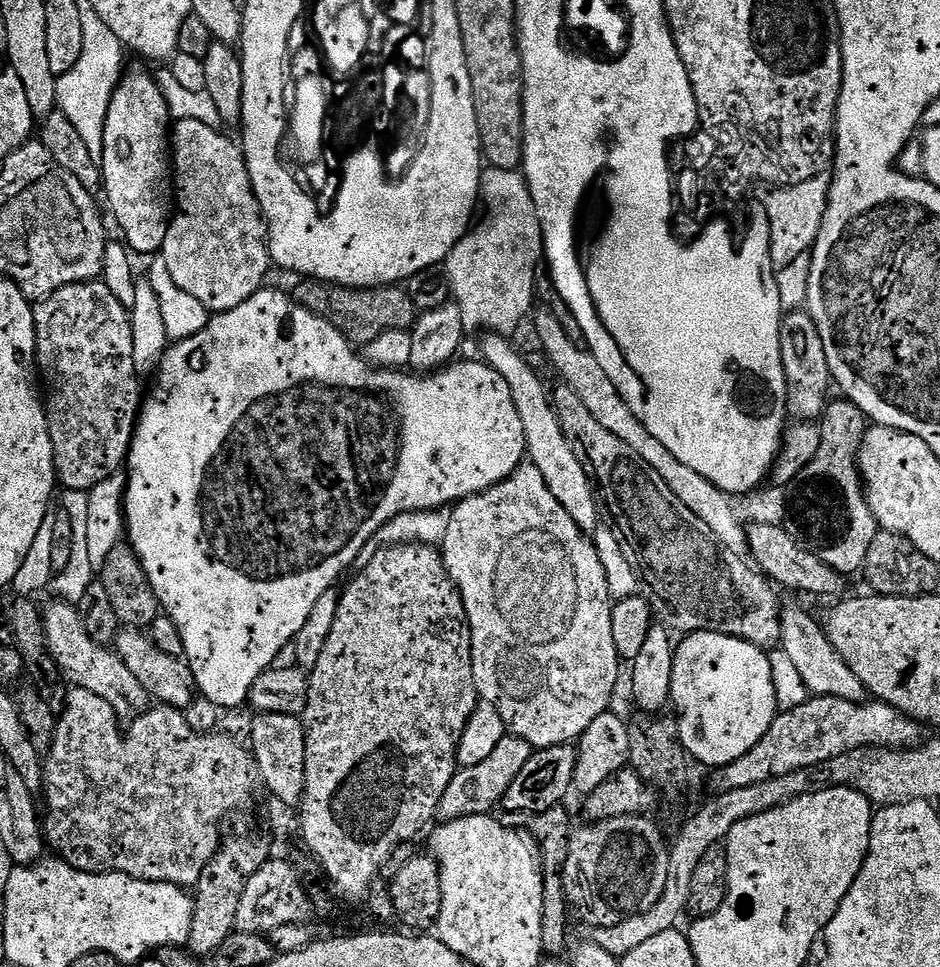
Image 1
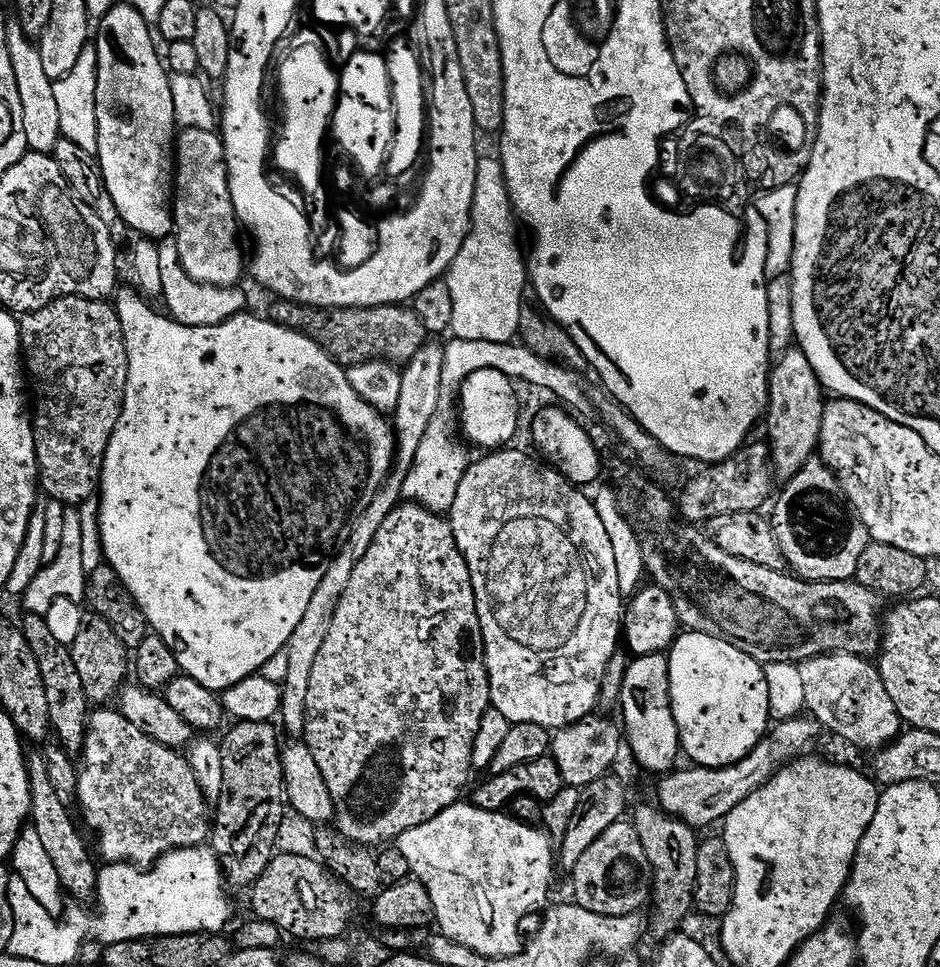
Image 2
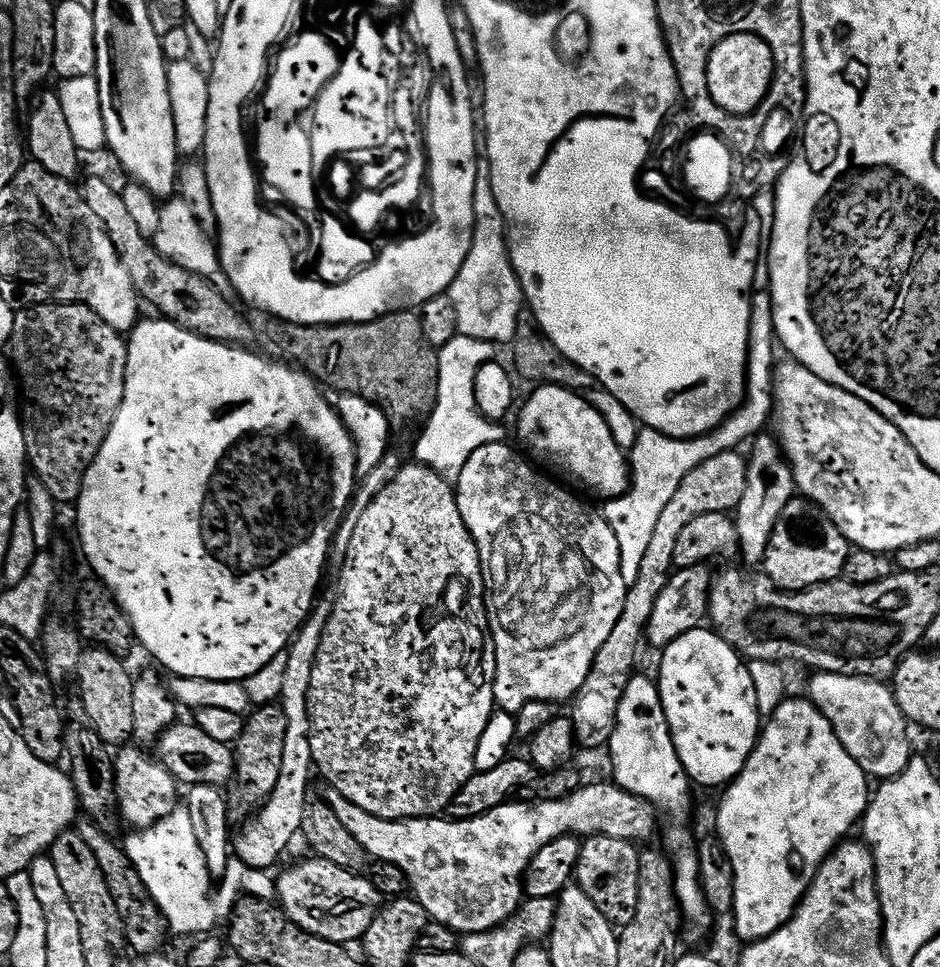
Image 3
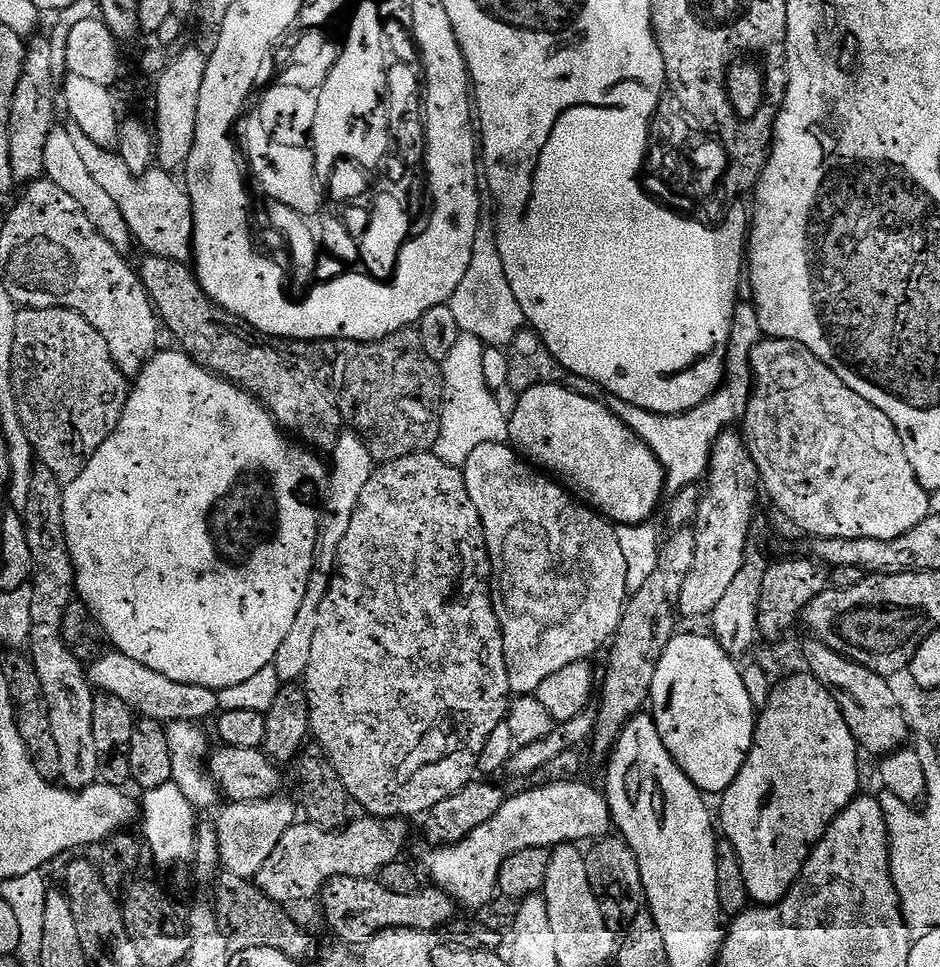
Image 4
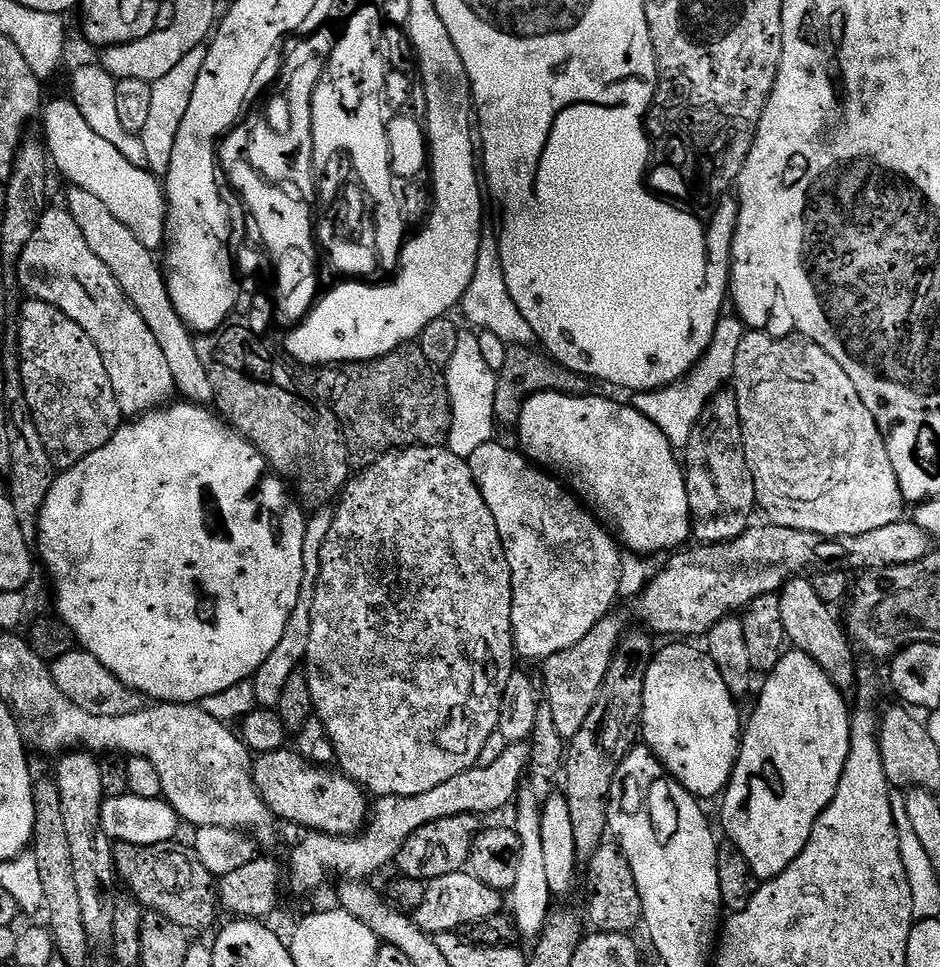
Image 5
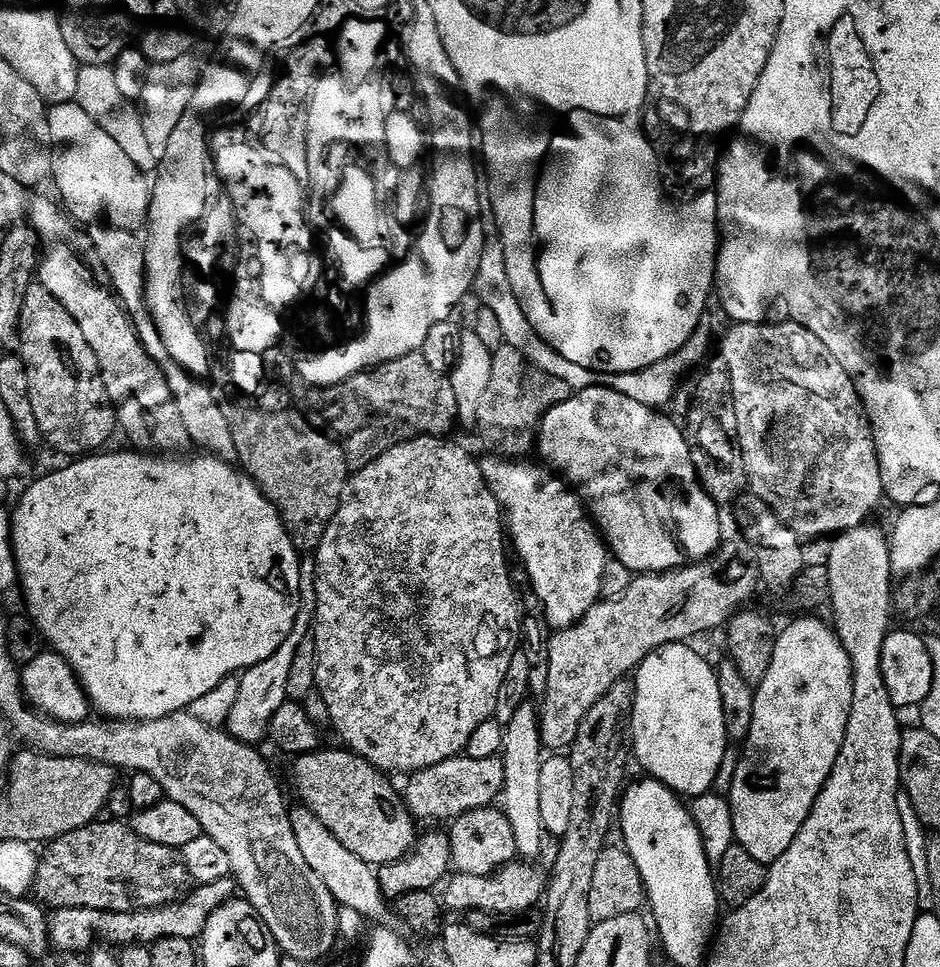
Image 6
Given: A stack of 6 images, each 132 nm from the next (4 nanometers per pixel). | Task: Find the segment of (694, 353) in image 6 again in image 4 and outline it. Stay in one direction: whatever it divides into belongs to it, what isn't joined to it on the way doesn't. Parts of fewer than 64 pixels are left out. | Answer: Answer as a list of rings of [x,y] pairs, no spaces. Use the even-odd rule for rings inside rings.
[[[481,211],[478,234],[474,238],[474,254],[470,254],[470,267],[466,269],[462,282],[458,282],[458,290],[454,290],[450,303],[461,332],[474,334],[474,338],[489,348],[507,349],[516,333],[525,327],[522,306],[518,306],[518,298],[514,298],[514,290],[510,290],[510,282],[506,282],[506,270],[502,270],[495,211]]]

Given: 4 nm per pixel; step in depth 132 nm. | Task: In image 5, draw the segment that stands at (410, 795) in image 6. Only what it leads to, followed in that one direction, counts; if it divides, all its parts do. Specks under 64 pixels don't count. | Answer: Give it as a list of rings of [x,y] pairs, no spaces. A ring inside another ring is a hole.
[[[531,743],[509,744],[506,750],[502,750],[502,758],[490,762],[490,766],[477,766],[469,772],[458,774],[442,786],[434,786],[434,790],[426,790],[426,794],[414,794],[413,796],[381,796],[375,801],[370,812],[370,819],[362,834],[355,836],[328,836],[324,832],[313,832],[305,835],[305,840],[292,852],[288,860],[288,876],[292,884],[300,892],[312,892],[320,888],[331,876],[344,876],[345,881],[359,880],[367,881],[368,876],[383,870],[387,864],[391,865],[396,856],[402,850],[406,838],[414,834],[414,830],[422,830],[430,822],[438,822],[438,818],[454,818],[455,816],[479,816],[487,818],[491,812],[500,812],[504,807],[511,805],[517,799],[521,791],[520,782],[524,778],[524,771],[529,771],[532,763]]]

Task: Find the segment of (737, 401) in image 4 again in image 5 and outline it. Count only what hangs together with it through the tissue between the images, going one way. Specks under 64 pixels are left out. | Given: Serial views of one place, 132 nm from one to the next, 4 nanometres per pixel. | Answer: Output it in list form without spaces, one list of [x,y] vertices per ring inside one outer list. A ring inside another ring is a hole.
[[[735,314],[721,315],[714,338],[710,346],[702,354],[702,358],[689,370],[678,382],[668,384],[665,388],[655,388],[652,392],[638,392],[631,397],[630,403],[666,438],[677,450],[687,449],[690,442],[690,434],[694,434],[694,426],[698,418],[702,418],[702,410],[731,381],[734,374],[734,358],[738,358],[738,346],[742,346],[742,338],[746,331],[746,325],[739,316]]]

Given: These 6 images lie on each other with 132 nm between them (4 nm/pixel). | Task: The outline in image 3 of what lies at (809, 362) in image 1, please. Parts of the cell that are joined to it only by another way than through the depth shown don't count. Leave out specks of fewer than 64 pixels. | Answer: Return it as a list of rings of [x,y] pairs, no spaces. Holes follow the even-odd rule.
[[[761,434],[751,441],[752,456],[747,457],[748,473],[746,474],[746,491],[742,494],[742,502],[734,509],[736,529],[740,535],[739,555],[744,556],[745,565],[763,565],[764,555],[770,546],[770,538],[774,534],[774,526],[778,518],[782,518],[782,510],[797,495],[796,483],[792,477],[792,468],[788,459],[780,449],[779,443],[772,434]]]

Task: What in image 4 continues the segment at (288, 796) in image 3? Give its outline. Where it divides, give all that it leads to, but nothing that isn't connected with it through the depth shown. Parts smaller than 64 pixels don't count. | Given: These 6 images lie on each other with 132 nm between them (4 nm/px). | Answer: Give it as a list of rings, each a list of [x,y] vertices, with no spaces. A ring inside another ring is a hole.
[[[277,794],[265,800],[231,802],[223,805],[220,817],[214,820],[217,832],[218,854],[223,871],[238,874],[238,878],[252,880],[262,870],[266,858],[274,851],[274,846],[282,842],[282,834],[297,823],[298,804],[295,799],[287,800],[284,794]]]

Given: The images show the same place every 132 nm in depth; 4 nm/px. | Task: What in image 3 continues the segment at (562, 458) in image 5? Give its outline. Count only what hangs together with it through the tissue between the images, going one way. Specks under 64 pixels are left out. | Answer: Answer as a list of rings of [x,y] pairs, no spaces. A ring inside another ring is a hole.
[[[553,384],[537,387],[535,391],[525,402],[516,424],[521,442],[528,447],[527,455],[541,465],[557,468],[565,481],[573,480],[596,496],[625,495],[630,483],[630,460],[625,449],[624,452],[620,449],[607,418],[590,401],[583,400],[579,391]]]

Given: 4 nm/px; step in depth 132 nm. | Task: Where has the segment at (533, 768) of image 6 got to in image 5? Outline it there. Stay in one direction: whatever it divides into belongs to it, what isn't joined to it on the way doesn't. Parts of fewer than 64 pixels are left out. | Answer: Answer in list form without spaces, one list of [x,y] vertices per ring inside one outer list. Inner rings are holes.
[[[527,790],[519,793],[515,801],[516,824],[514,830],[522,842],[522,855],[518,866],[518,875],[514,881],[511,892],[507,893],[506,900],[512,903],[510,915],[516,921],[521,937],[525,941],[535,941],[543,931],[548,921],[548,913],[553,911],[554,897],[550,890],[550,881],[546,879],[546,869],[544,869],[544,855],[542,854],[542,822],[540,814],[542,811],[541,797],[536,797],[534,793]]]

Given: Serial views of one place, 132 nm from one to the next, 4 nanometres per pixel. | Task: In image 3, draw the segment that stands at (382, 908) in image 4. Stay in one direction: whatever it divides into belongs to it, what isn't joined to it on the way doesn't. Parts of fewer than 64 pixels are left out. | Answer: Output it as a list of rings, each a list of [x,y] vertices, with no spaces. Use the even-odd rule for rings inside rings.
[[[319,858],[304,860],[293,868],[285,870],[276,880],[276,900],[279,907],[283,908],[285,916],[294,921],[302,930],[311,936],[326,938],[335,944],[352,946],[352,943],[363,941],[366,930],[370,930],[370,922],[382,907],[382,897],[371,879],[360,872],[342,870],[342,866],[334,866],[334,862],[326,862]]]

